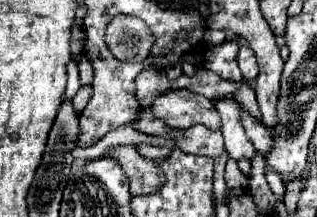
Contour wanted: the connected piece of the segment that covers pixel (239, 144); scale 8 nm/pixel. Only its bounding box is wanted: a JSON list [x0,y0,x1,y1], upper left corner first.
[214,98,256,158]

